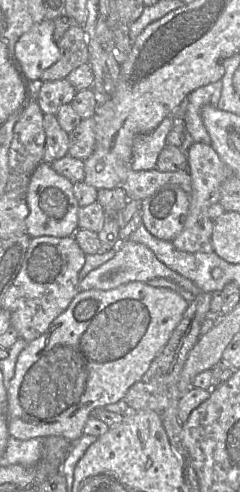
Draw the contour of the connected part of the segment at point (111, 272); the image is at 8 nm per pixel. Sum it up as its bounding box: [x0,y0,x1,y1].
[80,239,198,295]

